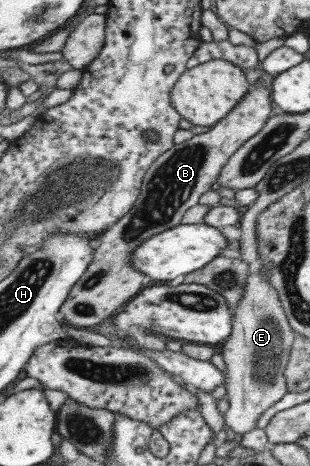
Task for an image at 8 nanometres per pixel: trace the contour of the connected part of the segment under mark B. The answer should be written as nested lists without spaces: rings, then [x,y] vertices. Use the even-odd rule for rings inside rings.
[[[262,77],[259,78],[257,84],[251,85],[246,91],[246,94],[235,104],[235,107],[223,119],[212,125],[211,128],[201,134],[192,136],[189,140],[179,144],[173,144],[173,147],[167,151],[161,152],[157,159],[149,165],[147,171],[143,174],[140,183],[140,190],[134,205],[130,211],[119,218],[115,223],[112,223],[107,229],[99,233],[92,262],[86,267],[86,270],[79,276],[78,281],[74,283],[67,294],[67,299],[61,304],[58,311],[58,319],[65,321],[67,325],[76,328],[86,328],[91,325],[97,325],[103,320],[108,320],[116,312],[121,309],[134,295],[143,287],[144,275],[132,268],[130,262],[131,252],[149,239],[152,235],[171,229],[180,224],[181,218],[186,209],[193,207],[199,201],[199,197],[209,190],[213,183],[218,181],[218,175],[230,155],[247,141],[252,135],[258,133],[267,121],[267,118],[272,115],[270,91],[266,86],[262,85]]]

